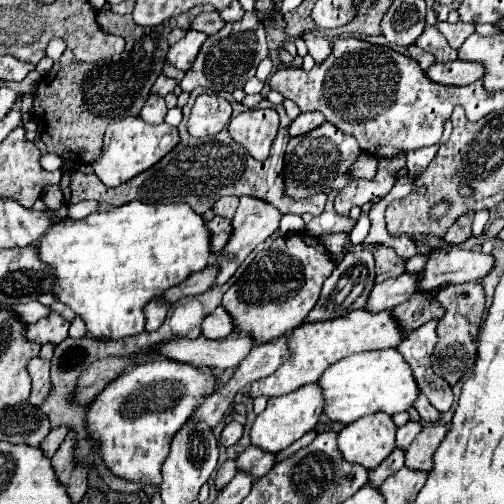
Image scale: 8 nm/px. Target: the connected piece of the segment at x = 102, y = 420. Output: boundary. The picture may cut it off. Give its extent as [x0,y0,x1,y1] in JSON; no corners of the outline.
[87,358,217,484]

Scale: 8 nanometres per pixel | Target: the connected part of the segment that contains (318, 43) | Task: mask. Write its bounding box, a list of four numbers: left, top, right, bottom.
[303,32,331,62]

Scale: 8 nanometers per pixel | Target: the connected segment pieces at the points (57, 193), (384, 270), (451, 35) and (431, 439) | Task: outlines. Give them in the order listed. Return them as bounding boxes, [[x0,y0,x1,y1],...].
[[43,184,65,210],[373,244,405,282],[435,22,475,48],[405,424,447,472]]

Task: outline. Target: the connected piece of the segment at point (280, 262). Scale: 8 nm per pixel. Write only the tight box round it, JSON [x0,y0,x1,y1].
[223,234,335,342]

